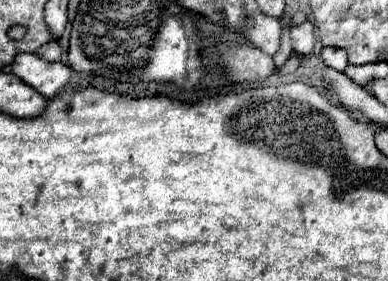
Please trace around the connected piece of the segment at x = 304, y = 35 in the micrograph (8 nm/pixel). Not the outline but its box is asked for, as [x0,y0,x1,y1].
[290,22,316,54]

